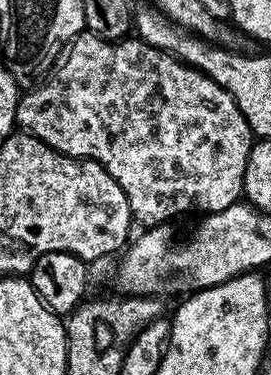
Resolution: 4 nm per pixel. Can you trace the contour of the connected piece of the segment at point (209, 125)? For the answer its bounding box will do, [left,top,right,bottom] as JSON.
[16,29,255,228]

